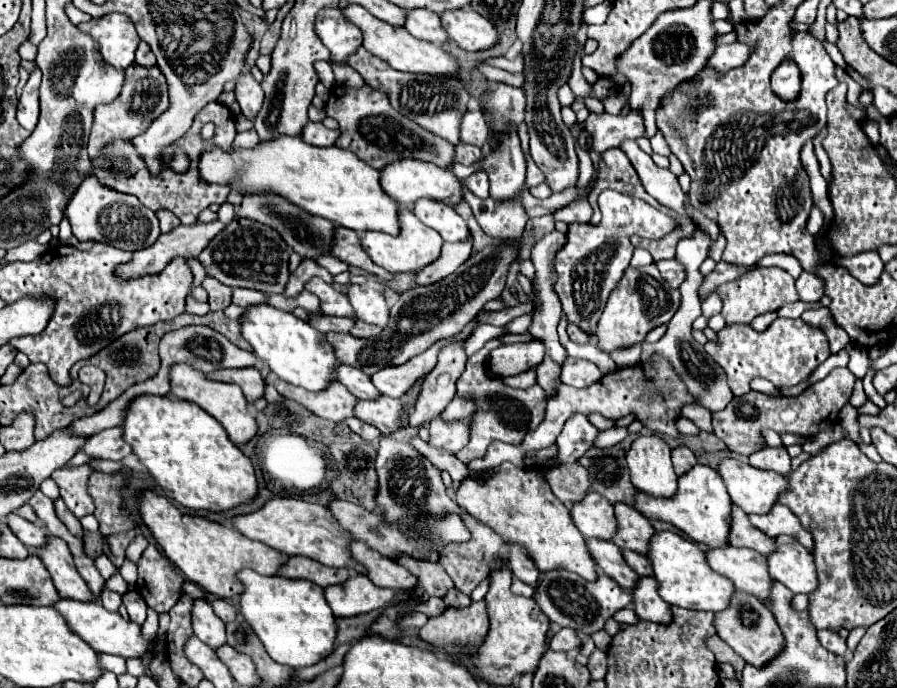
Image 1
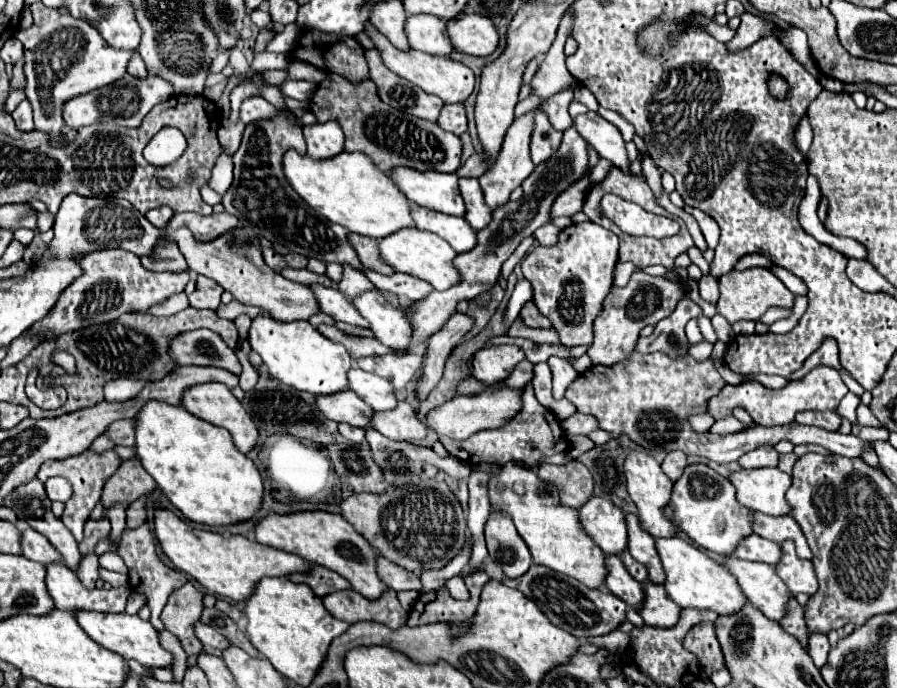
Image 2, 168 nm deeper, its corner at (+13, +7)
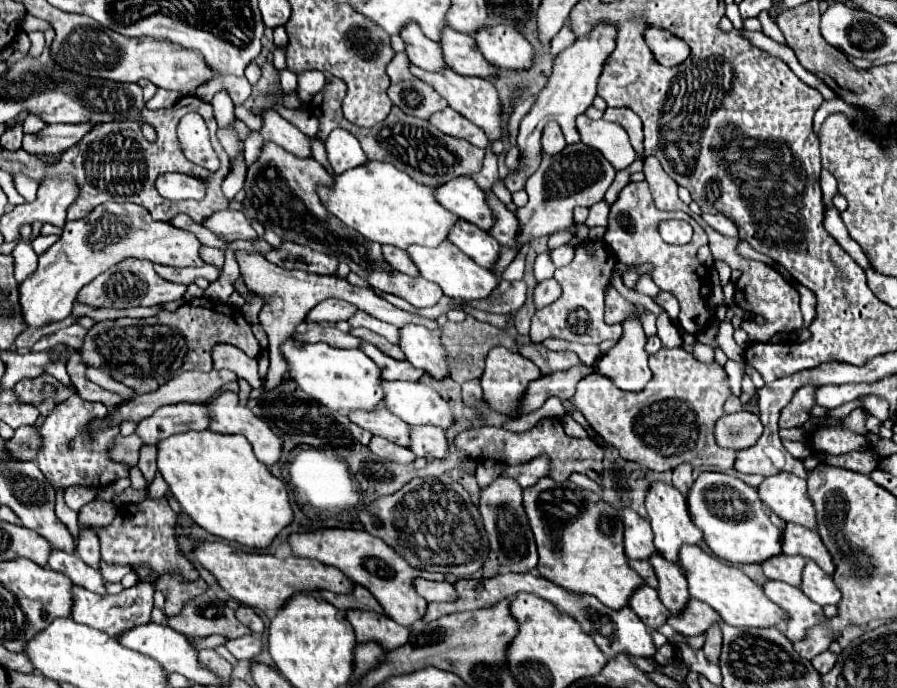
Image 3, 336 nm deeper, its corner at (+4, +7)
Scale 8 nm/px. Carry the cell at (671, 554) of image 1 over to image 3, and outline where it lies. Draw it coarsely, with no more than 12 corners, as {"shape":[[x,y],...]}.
{"shape":[[682,545],[690,597],[732,627],[780,627],[784,611],[738,567]]}

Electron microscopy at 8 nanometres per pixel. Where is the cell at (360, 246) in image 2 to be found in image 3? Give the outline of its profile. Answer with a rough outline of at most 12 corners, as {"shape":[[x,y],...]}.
{"shape":[[382,245],[382,255],[392,269],[410,277],[418,275],[406,251]]}

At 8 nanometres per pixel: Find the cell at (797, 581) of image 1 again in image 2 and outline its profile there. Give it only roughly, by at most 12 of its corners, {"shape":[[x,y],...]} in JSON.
{"shape":[[791,541],[775,569],[795,595],[817,593],[813,563],[799,559]]}

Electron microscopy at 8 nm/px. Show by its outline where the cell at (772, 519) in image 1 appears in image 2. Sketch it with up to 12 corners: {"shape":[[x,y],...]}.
{"shape":[[753,513],[753,531],[777,545],[791,539],[801,559],[811,549],[791,515]]}

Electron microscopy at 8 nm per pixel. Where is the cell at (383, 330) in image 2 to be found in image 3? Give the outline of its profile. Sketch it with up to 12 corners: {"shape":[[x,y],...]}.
{"shape":[[424,325],[400,327],[398,345],[418,369],[450,373],[440,337]]}

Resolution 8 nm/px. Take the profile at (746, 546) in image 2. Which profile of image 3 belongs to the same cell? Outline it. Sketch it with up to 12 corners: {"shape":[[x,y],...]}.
{"shape":[[778,553],[762,561],[768,579],[800,585],[804,557]]}

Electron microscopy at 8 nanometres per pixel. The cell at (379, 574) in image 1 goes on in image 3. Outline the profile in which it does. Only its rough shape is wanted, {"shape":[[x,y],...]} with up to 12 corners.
{"shape":[[416,577],[414,589],[426,601],[454,601],[450,581]]}

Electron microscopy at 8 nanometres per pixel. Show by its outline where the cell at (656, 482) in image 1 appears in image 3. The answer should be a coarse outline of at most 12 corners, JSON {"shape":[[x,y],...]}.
{"shape":[[654,481],[646,491],[654,545],[678,563],[684,543],[702,541],[686,497]]}

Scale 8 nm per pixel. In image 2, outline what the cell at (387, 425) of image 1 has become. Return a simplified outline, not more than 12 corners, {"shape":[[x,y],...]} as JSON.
{"shape":[[407,401],[373,415],[373,427],[393,441],[417,443],[427,425]]}

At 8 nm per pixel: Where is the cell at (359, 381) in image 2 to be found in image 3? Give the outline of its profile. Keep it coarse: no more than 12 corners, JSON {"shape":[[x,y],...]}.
{"shape":[[380,381],[384,405],[410,425],[452,425],[420,381]]}

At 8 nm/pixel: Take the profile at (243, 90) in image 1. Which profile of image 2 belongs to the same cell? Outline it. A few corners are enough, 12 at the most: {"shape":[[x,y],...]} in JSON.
{"shape":[[251,97],[241,105],[241,121],[277,117],[277,111],[263,97]]}

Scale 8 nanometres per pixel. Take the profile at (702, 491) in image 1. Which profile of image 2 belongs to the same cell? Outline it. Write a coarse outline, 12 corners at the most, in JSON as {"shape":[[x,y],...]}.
{"shape":[[685,467],[671,511],[695,545],[731,555],[753,535],[733,483]]}

